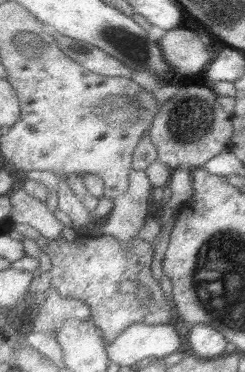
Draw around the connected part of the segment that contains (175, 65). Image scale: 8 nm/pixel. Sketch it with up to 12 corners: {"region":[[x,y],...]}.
{"region":[[167,30],[157,42],[175,74],[205,70],[207,54],[197,34]]}

